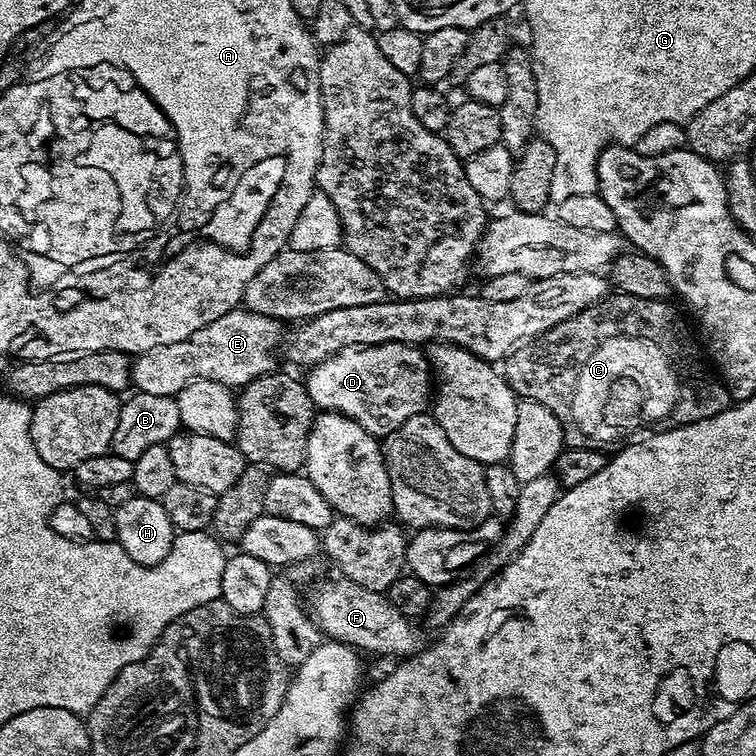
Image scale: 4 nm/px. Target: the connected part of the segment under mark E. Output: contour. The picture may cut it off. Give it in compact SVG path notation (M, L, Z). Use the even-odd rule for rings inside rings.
M237 306L231 312L222 314L214 322L210 322L202 330L190 334L182 342L170 342L166 346L154 346L154 350L139 353L132 360L132 388L136 392L146 394L162 394L175 396L181 392L191 380L213 380L219 384L227 384L233 390L239 390L254 378L265 376L277 367L275 348L281 347L285 339L285 325L275 316L267 316L264 312L249 312L243 306Z

